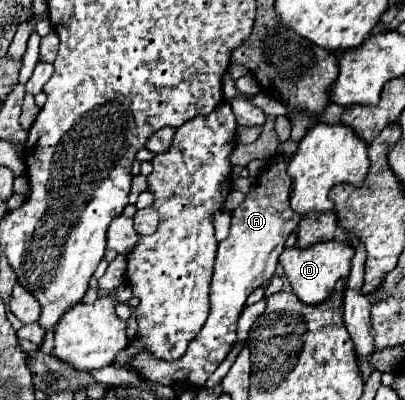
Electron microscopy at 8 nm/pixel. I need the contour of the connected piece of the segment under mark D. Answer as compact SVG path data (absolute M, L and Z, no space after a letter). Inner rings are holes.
M331 240L327 244L319 244L307 250L301 248L287 248L281 252L279 262L285 268L285 274L293 286L293 294L303 302L303 304L319 304L323 300L327 300L333 294L333 288L337 284L337 280L347 280L351 274L351 260L353 260L355 248L347 242L337 242Z

